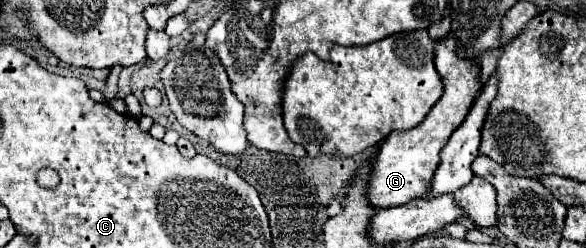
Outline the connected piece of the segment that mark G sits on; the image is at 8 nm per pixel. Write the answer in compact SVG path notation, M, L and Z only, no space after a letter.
M447 34L443 40L435 42L435 68L443 80L443 96L437 106L427 114L427 118L419 124L419 128L411 128L405 132L393 132L383 144L373 164L373 174L369 182L369 202L375 210L401 206L413 198L419 198L427 192L431 178L439 166L439 152L447 144L447 138L459 128L459 122L471 110L475 98L479 96L481 84L481 66L477 58L463 58L457 54L459 42L453 34Z

